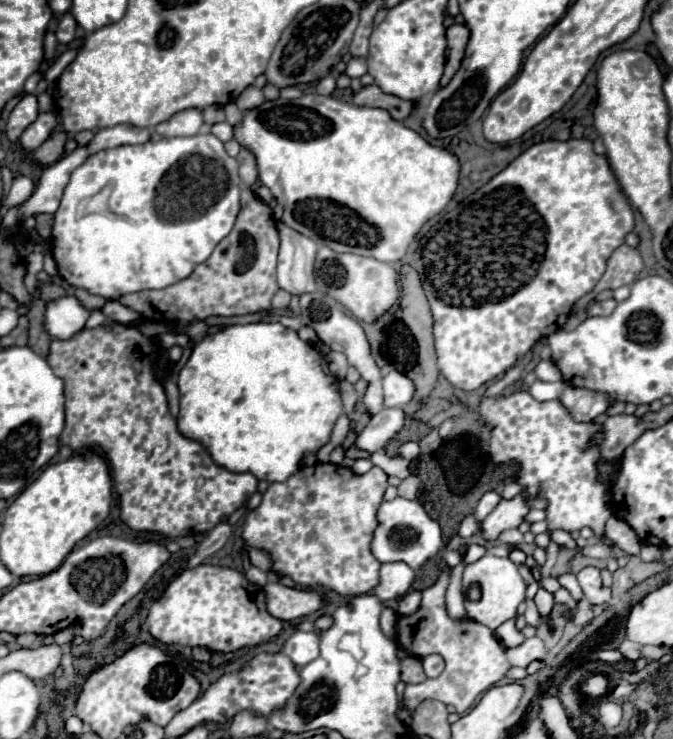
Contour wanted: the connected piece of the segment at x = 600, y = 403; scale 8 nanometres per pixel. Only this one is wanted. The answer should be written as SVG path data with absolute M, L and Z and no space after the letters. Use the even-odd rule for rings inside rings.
M567 386L559 402L567 408L567 412L575 422L591 422L611 406L605 394L587 388L575 388L575 386Z

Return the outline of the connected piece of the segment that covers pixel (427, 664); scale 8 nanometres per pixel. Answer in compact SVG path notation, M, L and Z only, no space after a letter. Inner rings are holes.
M435 654L425 656L425 658L421 660L421 664L423 664L423 670L425 670L425 674L427 674L429 678L439 676L439 672L443 670L443 658L441 658L441 656L435 656Z

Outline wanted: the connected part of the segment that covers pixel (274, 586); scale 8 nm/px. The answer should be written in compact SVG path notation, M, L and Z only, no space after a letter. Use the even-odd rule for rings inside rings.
M277 582L265 586L267 610L279 620L295 620L301 616L315 614L325 606L325 598L315 590L305 588L287 588Z

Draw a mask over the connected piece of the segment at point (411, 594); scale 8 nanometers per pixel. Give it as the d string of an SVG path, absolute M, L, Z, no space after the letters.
M409 590L401 600L399 600L399 614L413 614L421 604L421 592L419 590Z

